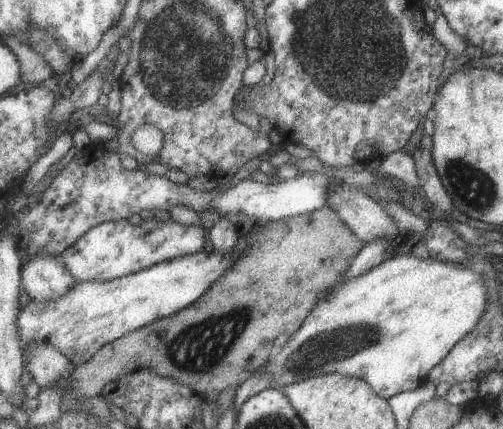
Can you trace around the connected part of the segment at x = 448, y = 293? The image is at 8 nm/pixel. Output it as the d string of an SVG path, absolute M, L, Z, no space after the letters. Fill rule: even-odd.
M414 254L396 256L396 258L386 259L378 266L372 268L367 273L360 276L346 279L342 281L336 288L332 289L327 297L324 297L315 309L312 309L311 316L303 324L303 328L292 336L285 345L274 352L265 367L265 376L273 383L272 388L282 390L288 385L293 385L314 377L321 377L325 374L338 373L344 376L356 377L357 379L364 379L374 390L380 398L389 399L391 396L403 393L406 391L413 391L427 380L429 370L436 366L444 357L451 351L451 348L460 340L464 338L475 328L476 321L479 321L480 315L487 307L487 289L483 283L481 276L468 269L461 267L456 263L447 263L439 259L421 259Z

